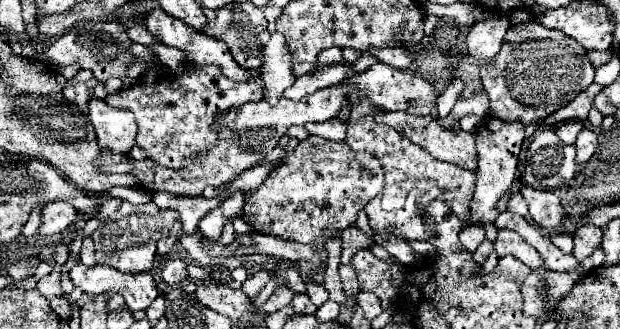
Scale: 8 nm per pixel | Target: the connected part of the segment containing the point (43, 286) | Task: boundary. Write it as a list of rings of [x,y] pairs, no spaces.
[[[79,254],[69,256],[69,260],[67,260],[63,266],[55,264],[55,266],[53,266],[53,272],[51,272],[49,276],[43,276],[43,278],[37,282],[39,294],[45,296],[47,300],[51,300],[51,298],[61,298],[61,296],[65,294],[65,290],[61,288],[61,278],[63,278],[63,276],[69,276],[69,270],[71,270],[73,266],[77,266],[77,264],[79,264]]]

